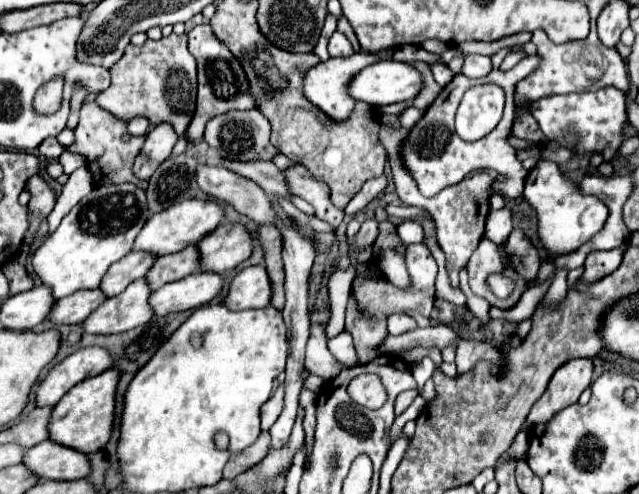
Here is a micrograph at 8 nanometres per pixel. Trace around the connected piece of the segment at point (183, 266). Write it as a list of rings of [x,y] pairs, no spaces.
[[[188,246],[178,254],[156,258],[154,266],[146,274],[146,280],[150,280],[150,290],[158,290],[160,286],[180,280],[196,270],[198,270],[198,250],[196,246]]]

